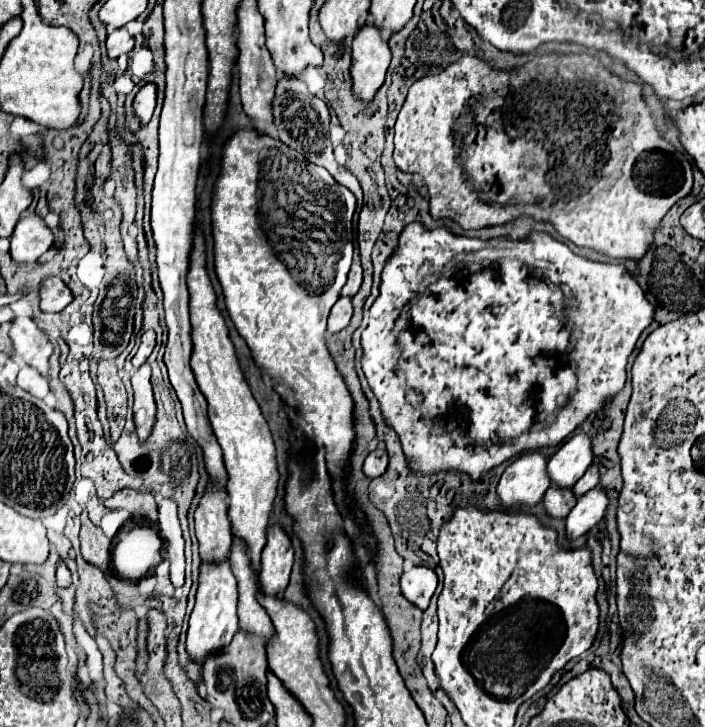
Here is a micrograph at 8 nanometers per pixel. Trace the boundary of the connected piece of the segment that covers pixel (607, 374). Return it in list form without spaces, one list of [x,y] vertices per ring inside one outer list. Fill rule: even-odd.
[[[413,221],[411,225],[407,225],[407,229],[403,229],[403,233],[399,235],[399,245],[395,247],[395,252],[384,266],[379,288],[380,294],[370,308],[369,322],[361,335],[363,373],[369,381],[371,391],[375,393],[375,397],[379,401],[379,409],[381,409],[385,423],[399,435],[403,453],[407,457],[407,467],[413,473],[431,475],[431,473],[439,473],[439,471],[445,471],[445,473],[459,471],[459,473],[467,473],[471,477],[471,481],[479,481],[481,475],[485,475],[489,469],[501,465],[503,461],[509,461],[515,455],[521,455],[523,451],[559,445],[591,413],[599,413],[599,409],[603,409],[625,387],[627,359],[633,353],[639,335],[655,321],[655,309],[649,305],[643,289],[631,277],[631,273],[625,269],[625,265],[609,265],[609,263],[593,262],[591,259],[578,257],[566,244],[553,239],[545,231],[531,231],[529,237],[521,239],[521,241],[499,238],[499,263],[489,263],[489,265],[479,265],[479,267],[467,265],[467,267],[461,267],[461,271],[457,275],[451,275],[445,271],[445,265],[451,261],[451,257],[455,253],[459,253],[459,251],[475,253],[483,245],[489,247],[493,243],[483,243],[477,239],[455,235],[447,227],[429,231],[419,221]],[[411,299],[417,299],[417,303],[409,311],[412,325],[399,331],[399,335],[395,337],[391,333],[395,317],[401,311],[401,307]]]

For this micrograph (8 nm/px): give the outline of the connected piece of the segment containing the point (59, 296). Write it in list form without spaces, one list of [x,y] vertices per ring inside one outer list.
[[[59,277],[45,279],[43,285],[39,287],[39,293],[41,293],[41,309],[49,311],[49,313],[63,311],[65,305],[71,303],[71,299],[73,299],[71,291]]]

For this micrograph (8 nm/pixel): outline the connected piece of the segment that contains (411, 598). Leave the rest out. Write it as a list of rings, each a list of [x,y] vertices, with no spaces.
[[[411,567],[401,575],[403,597],[419,609],[427,609],[437,589],[437,575],[429,567]]]

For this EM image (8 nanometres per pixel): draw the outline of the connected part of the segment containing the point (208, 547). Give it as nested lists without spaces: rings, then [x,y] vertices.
[[[209,485],[195,511],[195,535],[203,563],[223,563],[229,559],[233,533],[225,499],[227,493],[223,489]]]

